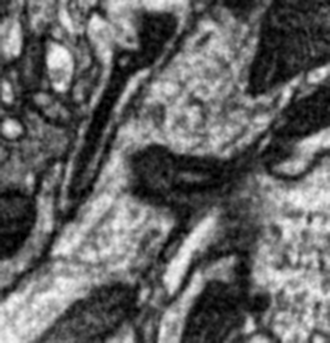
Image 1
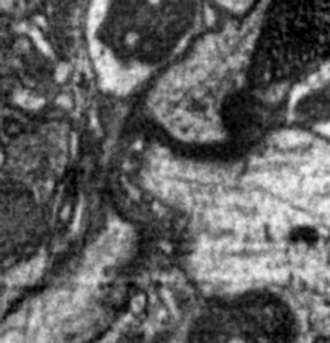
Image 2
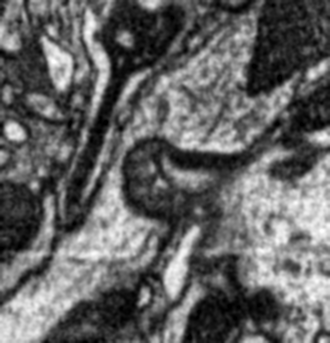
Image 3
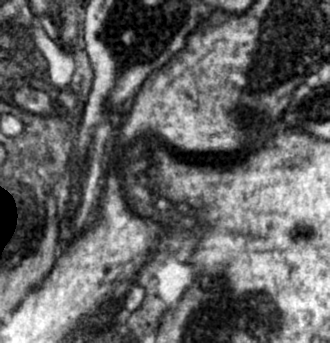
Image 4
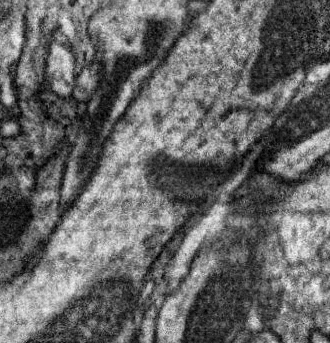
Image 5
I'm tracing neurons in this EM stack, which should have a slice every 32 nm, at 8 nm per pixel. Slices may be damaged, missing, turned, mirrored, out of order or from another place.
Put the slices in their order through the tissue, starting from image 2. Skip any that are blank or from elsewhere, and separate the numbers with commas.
2, 4, 3, 1, 5

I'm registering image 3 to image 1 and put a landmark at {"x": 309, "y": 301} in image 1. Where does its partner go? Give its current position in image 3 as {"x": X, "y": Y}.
{"x": 312, "y": 300}

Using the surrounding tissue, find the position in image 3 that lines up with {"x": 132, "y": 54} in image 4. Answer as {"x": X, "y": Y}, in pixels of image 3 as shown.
{"x": 131, "y": 56}

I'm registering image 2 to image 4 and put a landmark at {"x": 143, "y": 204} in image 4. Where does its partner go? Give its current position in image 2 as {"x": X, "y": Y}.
{"x": 138, "y": 201}

